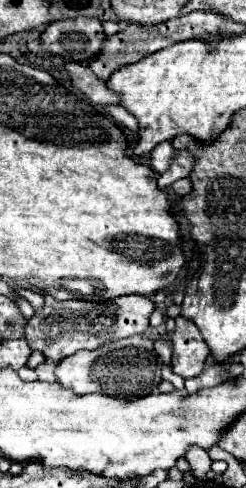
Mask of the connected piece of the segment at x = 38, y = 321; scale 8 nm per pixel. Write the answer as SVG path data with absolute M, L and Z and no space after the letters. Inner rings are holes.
M47 294L45 306L37 310L33 318L27 322L25 338L31 350L43 352L51 362L57 364L79 350L95 350L97 346L109 344L111 340L143 334L149 328L149 316L153 310L155 304L151 302L151 298L141 298L141 294L127 294L125 298L115 298L113 302L57 302Z

